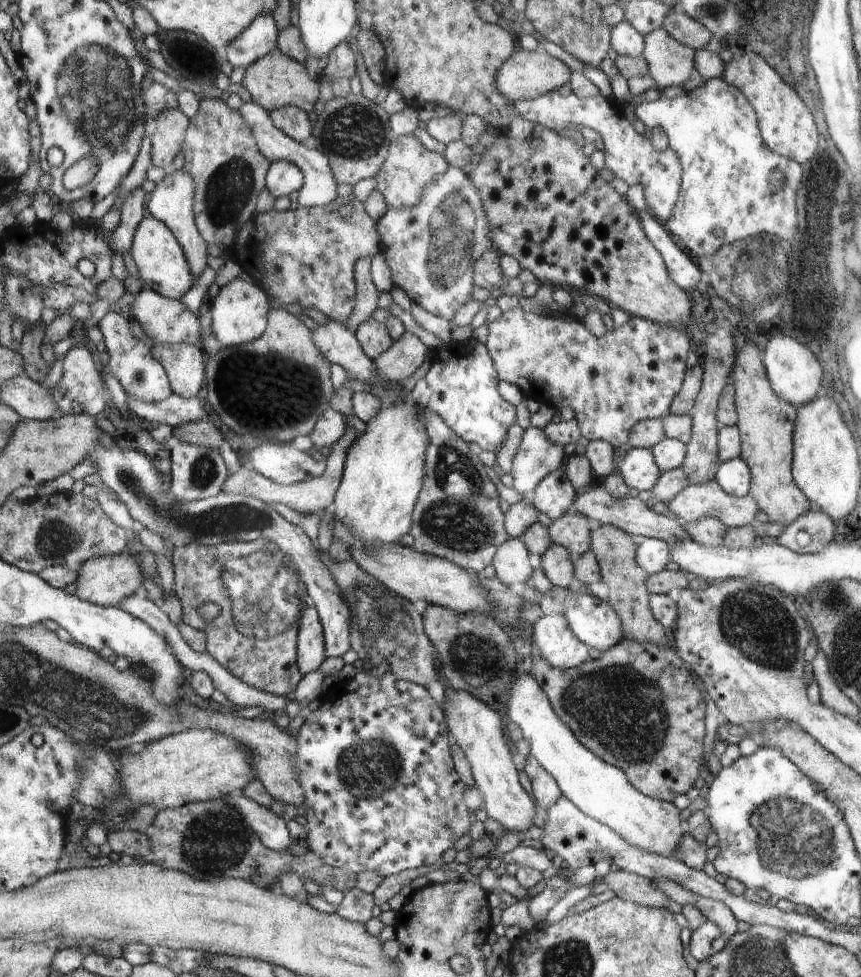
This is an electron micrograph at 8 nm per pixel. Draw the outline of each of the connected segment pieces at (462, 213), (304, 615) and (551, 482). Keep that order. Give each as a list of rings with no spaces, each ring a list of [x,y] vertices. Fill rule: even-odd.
[[[450,167],[445,175],[430,184],[421,203],[413,208],[388,207],[376,221],[376,230],[382,245],[380,254],[385,258],[392,275],[392,288],[401,289],[412,299],[412,303],[449,322],[464,306],[464,302],[468,303],[468,294],[472,292],[472,262],[493,249],[492,229],[487,224],[480,190],[469,180],[468,170],[457,167]]]
[[[304,606],[298,616],[297,666],[302,675],[317,671],[327,659],[324,626],[312,606]]]
[[[561,468],[547,475],[529,498],[536,511],[556,521],[567,514],[566,510],[572,506],[574,496],[574,485],[568,480],[564,468]]]

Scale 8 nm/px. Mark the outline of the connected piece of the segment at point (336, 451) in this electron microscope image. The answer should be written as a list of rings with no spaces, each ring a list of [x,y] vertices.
[[[346,424],[343,436],[332,445],[329,450],[325,451],[327,453],[325,473],[319,478],[308,479],[295,485],[280,485],[261,476],[248,466],[248,464],[245,464],[239,466],[236,472],[229,477],[224,488],[224,493],[253,497],[262,503],[272,506],[275,504],[283,504],[300,514],[321,514],[322,511],[333,504],[335,493],[337,492],[343,476],[347,453],[353,446],[353,443],[357,440],[358,435],[359,434],[354,428]]]

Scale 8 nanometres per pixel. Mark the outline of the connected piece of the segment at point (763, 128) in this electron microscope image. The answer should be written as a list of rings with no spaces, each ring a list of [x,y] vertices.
[[[742,54],[740,58],[726,63],[722,80],[740,89],[749,100],[757,114],[757,124],[760,126],[761,140],[765,146],[779,156],[796,160],[799,164],[809,163],[820,146],[817,122],[812,120],[813,114],[806,104],[798,98],[796,90],[792,90],[778,72],[774,72],[768,62],[758,54]]]

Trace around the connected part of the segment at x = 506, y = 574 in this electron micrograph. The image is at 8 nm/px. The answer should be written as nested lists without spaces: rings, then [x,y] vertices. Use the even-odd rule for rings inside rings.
[[[520,538],[508,540],[501,548],[498,548],[498,552],[496,556],[494,556],[494,560],[492,560],[491,565],[496,571],[495,577],[506,587],[513,584],[525,584],[533,573],[533,568],[530,565],[528,556],[529,553]]]

